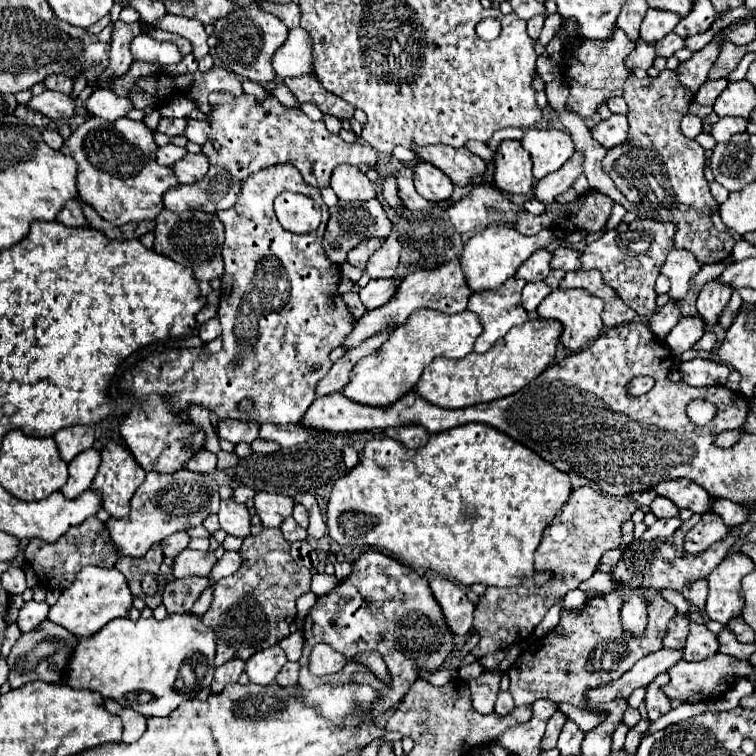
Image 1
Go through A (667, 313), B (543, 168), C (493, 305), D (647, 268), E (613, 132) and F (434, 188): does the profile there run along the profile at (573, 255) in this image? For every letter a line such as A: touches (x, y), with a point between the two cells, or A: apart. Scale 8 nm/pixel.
A: apart
B: apart
C: apart
D: touches (580, 257)
E: apart
F: apart

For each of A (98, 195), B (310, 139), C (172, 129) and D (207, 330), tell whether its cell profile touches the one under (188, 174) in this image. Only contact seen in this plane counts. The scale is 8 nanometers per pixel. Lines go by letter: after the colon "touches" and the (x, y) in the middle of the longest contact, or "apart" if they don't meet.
A: touches (175, 175)
B: touches (204, 175)
C: apart
D: apart

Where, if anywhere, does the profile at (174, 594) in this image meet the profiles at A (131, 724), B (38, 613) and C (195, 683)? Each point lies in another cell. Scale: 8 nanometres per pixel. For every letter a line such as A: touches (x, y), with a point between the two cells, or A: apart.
A: apart
B: apart
C: touches (178, 613)

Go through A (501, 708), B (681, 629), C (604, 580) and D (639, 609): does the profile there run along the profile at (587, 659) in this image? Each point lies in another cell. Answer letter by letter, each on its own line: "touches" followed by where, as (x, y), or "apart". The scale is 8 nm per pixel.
A: touches (512, 697)
B: touches (666, 628)
C: touches (607, 592)
D: touches (646, 612)

